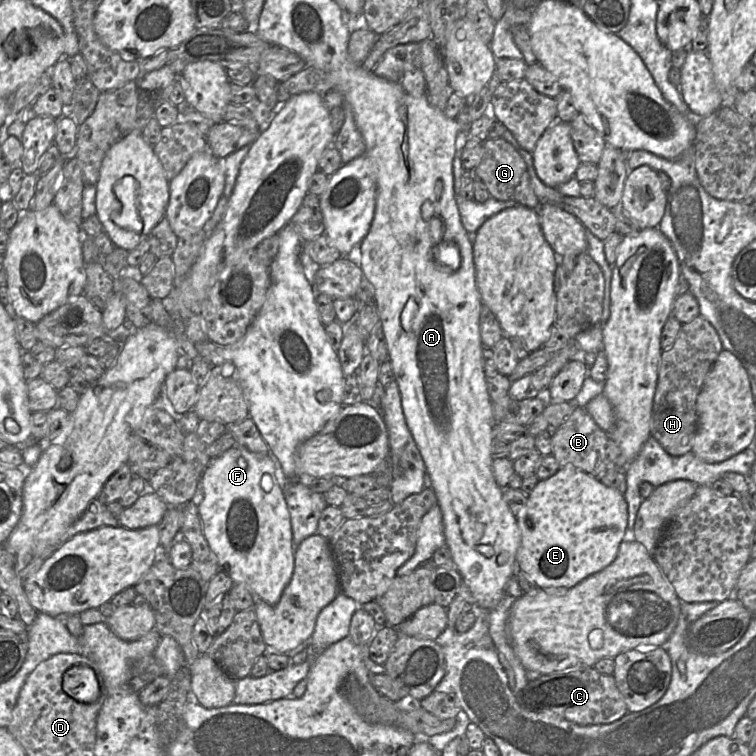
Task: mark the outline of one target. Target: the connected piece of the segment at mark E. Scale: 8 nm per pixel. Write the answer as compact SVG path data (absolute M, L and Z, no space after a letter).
M567 464L551 477L539 480L528 495L525 508L516 516L520 530L520 545L516 553L516 568L541 589L570 589L587 577L609 566L617 557L626 534L628 505L624 495L572 464Z

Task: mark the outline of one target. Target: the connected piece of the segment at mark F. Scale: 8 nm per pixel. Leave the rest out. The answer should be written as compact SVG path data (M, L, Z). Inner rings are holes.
M234 446L211 460L201 477L200 485L204 499L198 506L199 517L204 536L217 557L220 569L227 572L235 584L246 585L255 598L270 605L277 604L293 575L294 545L290 513L275 475L273 460L268 455Z

